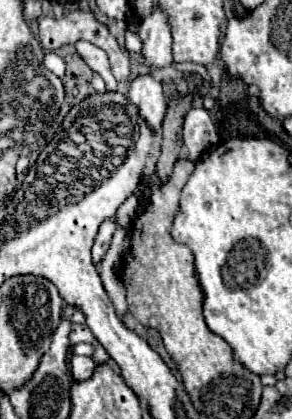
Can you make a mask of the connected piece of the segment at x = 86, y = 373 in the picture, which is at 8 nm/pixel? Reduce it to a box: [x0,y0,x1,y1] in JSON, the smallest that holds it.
[72,355,100,381]

